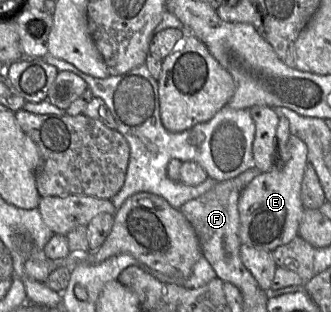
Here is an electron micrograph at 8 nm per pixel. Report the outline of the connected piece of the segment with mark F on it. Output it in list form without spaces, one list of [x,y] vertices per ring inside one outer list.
[[[235,178],[219,181],[202,196],[183,204],[179,210],[193,226],[202,256],[210,263],[217,277],[234,284],[245,294],[255,294],[260,288],[240,258],[242,243],[238,202],[244,188]]]

